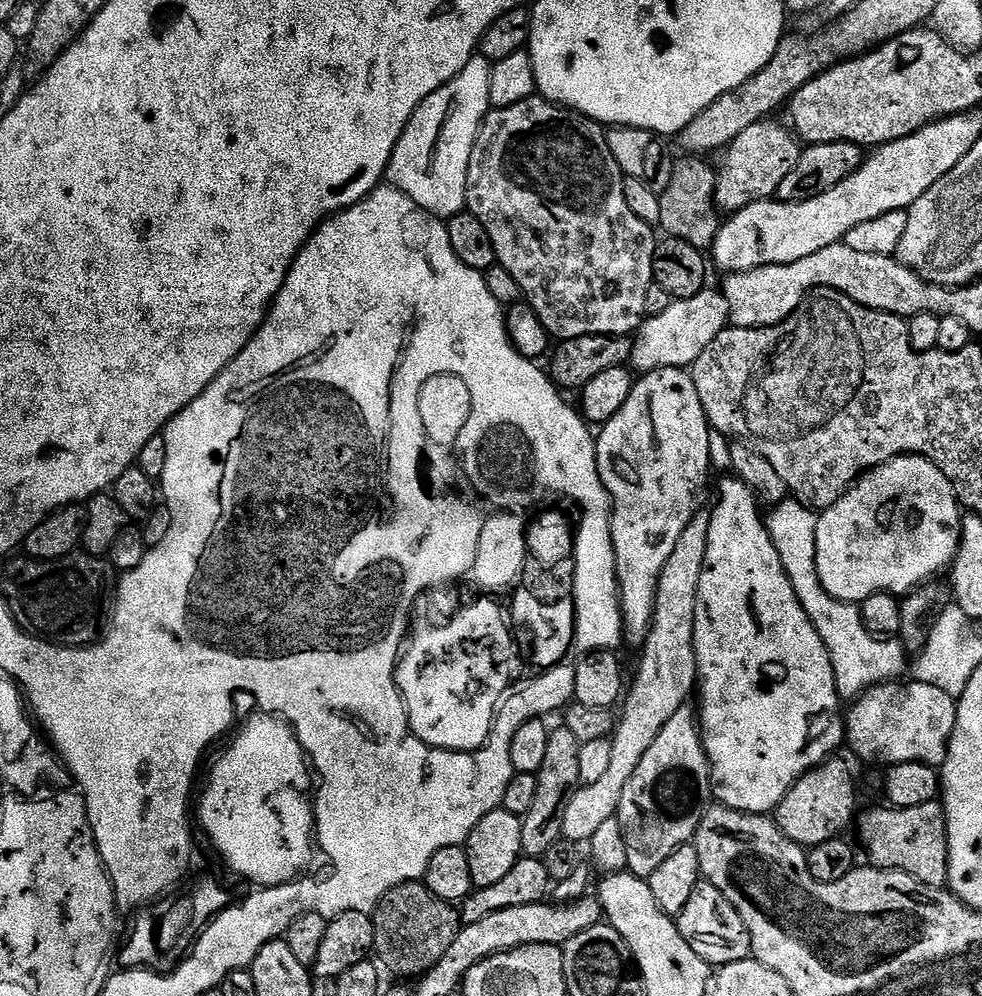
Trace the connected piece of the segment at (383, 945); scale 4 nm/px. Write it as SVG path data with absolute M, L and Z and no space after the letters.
M423 882L390 889L378 902L371 918L374 922L375 959L384 968L413 978L423 976L437 964L442 954L450 950L450 942L454 942L462 927L461 913L442 898L430 894Z

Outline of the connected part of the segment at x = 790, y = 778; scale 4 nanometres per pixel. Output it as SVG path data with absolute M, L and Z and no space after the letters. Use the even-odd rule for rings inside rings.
M739 478L724 480L720 484L720 501L716 509L711 509L708 517L708 545L706 546L706 562L702 570L702 582L698 582L698 606L694 618L694 654L696 655L696 679L698 696L700 692L700 708L698 707L698 727L700 738L704 741L704 749L708 755L708 765L712 771L712 795L725 808L733 808L739 812L757 814L775 813L778 802L786 798L786 794L811 768L817 768L829 759L846 740L846 716L840 707L842 701L836 689L834 666L830 662L830 654L818 634L814 630L814 622L802 610L802 602L798 602L798 594L794 594L794 586L790 586L790 578L782 566L782 558L778 558L778 550L768 533L768 525L762 519L758 507L758 497L752 489L744 485Z

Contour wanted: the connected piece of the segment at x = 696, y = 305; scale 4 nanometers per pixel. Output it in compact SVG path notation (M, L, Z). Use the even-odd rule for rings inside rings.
M705 290L694 298L673 300L662 314L648 316L636 329L632 340L631 367L637 373L653 372L659 368L687 369L700 357L702 350L729 327L728 303L723 291Z

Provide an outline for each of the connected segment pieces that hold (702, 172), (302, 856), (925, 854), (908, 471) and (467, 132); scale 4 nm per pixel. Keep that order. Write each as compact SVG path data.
M680 158L673 163L670 182L660 192L662 218L659 227L674 238L690 242L690 246L701 250L711 249L722 223L721 213L716 207L717 169L707 164L704 158Z
M259 714L236 736L236 741L229 743L228 760L216 768L216 780L212 780L212 788L208 788L208 796L204 796L204 801L200 803L203 807L203 817L198 821L203 833L216 847L217 852L226 863L232 867L234 873L242 876L246 880L256 883L257 887L274 887L279 884L289 884L296 882L305 875L308 863L312 860L312 848L314 852L314 829L316 827L316 813L314 811L314 772L310 767L310 761L304 752L304 747L298 742L291 724L281 720L275 714Z
M931 800L922 806L909 808L872 808L868 813L861 815L860 840L868 851L867 863L874 868L892 868L895 872L905 872L926 886L943 888L948 882L948 823L944 817L943 803Z
M896 456L892 460L887 460L885 464L879 464L876 468L868 469L844 495L838 498L838 502L834 502L834 506L823 509L819 513L816 522L818 578L831 596L845 600L848 604L859 605L860 601L870 598L870 594L878 594L879 592L891 592L897 598L903 597L905 594L913 592L915 588L919 588L920 585L939 577L936 575L943 568L945 571L951 565L959 548L961 517L962 509L956 502L952 484L946 478L946 474L942 474L942 470L938 470L938 466L934 466L934 462L930 462L925 456Z
M479 54L472 56L470 62L466 62L466 66L462 66L462 70L458 74L454 74L454 78L450 78L450 82L446 82L446 86L434 90L434 94L430 94L430 98L426 98L422 102L422 106L418 106L418 110L414 110L414 114L410 118L406 130L402 130L402 138L398 138L398 146L394 146L394 154L390 158L386 173L387 183L391 187L397 188L402 194L409 196L415 204L422 206L422 210L426 210L432 216L447 218L465 211L468 203L468 199L466 198L466 182L468 181L468 171L470 170L470 154L476 145L480 128L484 125L484 117L490 111L490 70L492 66L493 61L488 60L485 56Z

